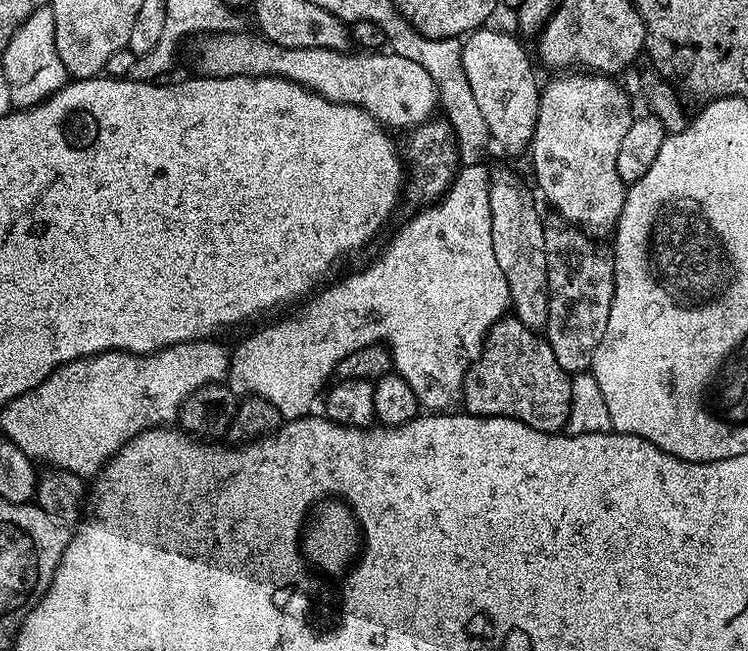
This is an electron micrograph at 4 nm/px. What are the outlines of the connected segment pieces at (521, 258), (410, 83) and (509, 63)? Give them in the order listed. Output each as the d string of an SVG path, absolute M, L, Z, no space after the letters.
M508 172L502 173L501 176L493 175L488 193L490 194L490 214L492 215L493 254L491 259L508 287L511 311L516 319L522 321L527 328L543 329L548 322L548 267L544 249L546 224L540 221L540 212L536 209L532 196L524 189L524 184L518 177L511 176Z
M241 34L205 37L196 56L197 71L210 77L286 77L328 101L364 108L384 127L394 130L410 130L427 123L437 111L438 87L434 80L423 66L402 56L391 52L336 52L320 47L298 50L278 46L261 36Z
M485 26L482 28L476 29L475 32L469 32L463 37L462 46L461 46L461 62L462 69L464 69L466 74L466 80L470 84L471 93L474 94L474 99L478 102L478 107L482 110L482 114L485 115L486 122L489 124L489 130L491 132L491 139L497 144L500 143L502 147L505 148L508 152L520 152L529 147L532 142L532 135L534 134L534 126L536 125L536 119L538 118L538 106L540 105L540 94L542 91L541 85L538 83L536 85L536 76L532 73L532 64L533 61L530 59L528 61L528 56L524 53L524 48L511 36L508 32L499 32L498 29L492 28L493 26Z

